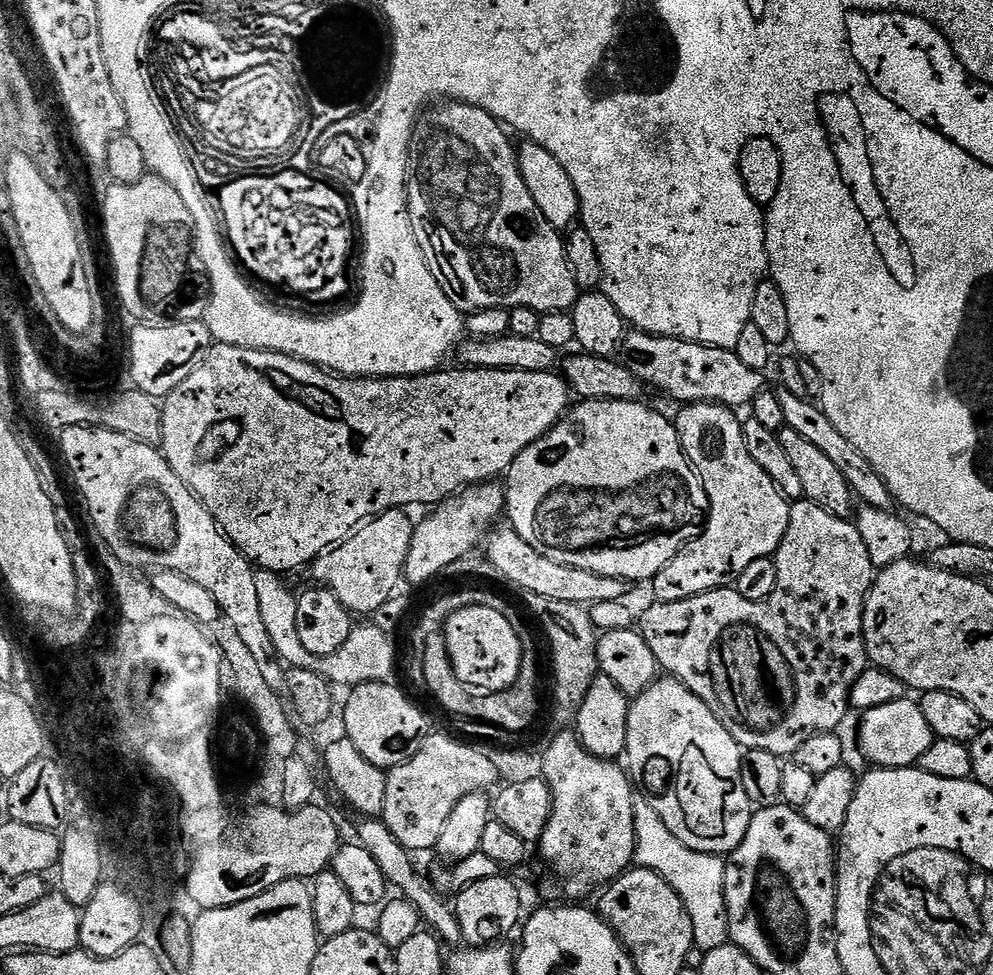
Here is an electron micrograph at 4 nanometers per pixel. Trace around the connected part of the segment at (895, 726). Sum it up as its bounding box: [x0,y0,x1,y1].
[860,698,934,768]

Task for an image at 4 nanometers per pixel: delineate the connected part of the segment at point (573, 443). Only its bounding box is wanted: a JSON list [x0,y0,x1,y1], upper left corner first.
[506,400,708,582]

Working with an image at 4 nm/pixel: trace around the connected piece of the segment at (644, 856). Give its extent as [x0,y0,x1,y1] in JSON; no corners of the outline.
[633,798,729,953]

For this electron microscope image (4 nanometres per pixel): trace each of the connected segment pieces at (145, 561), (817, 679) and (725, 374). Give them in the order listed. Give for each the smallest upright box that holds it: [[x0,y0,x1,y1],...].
[[59,427,286,689],[638,498,874,758],[623,330,765,410]]

